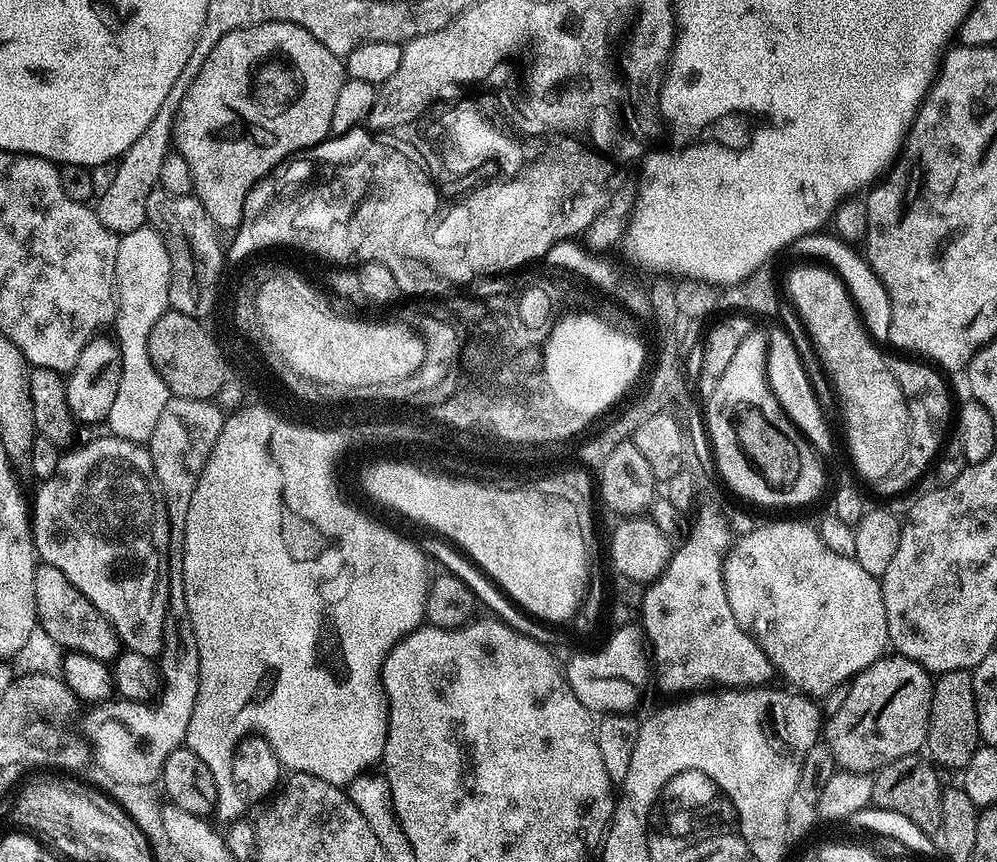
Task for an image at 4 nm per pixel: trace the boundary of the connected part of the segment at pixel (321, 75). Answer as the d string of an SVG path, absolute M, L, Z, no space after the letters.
M271 20L258 26L239 28L222 37L214 46L214 50L210 50L206 62L202 62L194 82L190 82L190 86L176 110L174 148L186 160L186 166L190 168L190 174L192 175L192 191L196 199L202 202L206 214L217 229L237 229L242 222L243 203L246 202L248 192L256 183L263 179L272 169L285 163L293 154L300 154L307 149L313 149L317 144L329 139L332 131L330 118L334 114L334 102L338 98L338 90L342 90L345 79L343 59L330 50L326 50L326 46L322 46L322 42L318 42L318 38L314 38L314 34L310 34L302 26L290 22L274 22Z

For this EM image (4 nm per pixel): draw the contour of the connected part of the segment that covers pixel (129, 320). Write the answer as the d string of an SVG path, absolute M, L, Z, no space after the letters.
M151 226L123 233L116 259L114 321L114 339L120 345L122 358L122 378L118 382L114 406L110 406L106 428L111 435L135 444L144 444L150 440L159 415L170 397L166 382L162 382L162 378L154 370L148 354L150 330L162 313L169 311L169 282L170 256L166 254L166 246L159 234Z

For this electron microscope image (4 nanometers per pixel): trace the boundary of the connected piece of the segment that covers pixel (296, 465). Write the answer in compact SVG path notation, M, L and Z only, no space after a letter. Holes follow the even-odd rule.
M233 411L230 418L225 419L217 442L201 471L186 516L183 562L186 609L197 642L200 676L197 701L190 715L184 744L194 750L194 754L198 754L212 772L228 774L232 771L232 753L236 745L245 736L263 736L266 742L270 742L285 769L314 774L314 778L322 778L322 782L348 786L352 780L375 769L384 759L388 698L384 694L384 683L380 681L380 671L394 645L425 623L424 603L428 597L430 564L421 551L421 545L416 540L414 542L399 536L395 527L383 522L375 524L368 516L340 516L344 512L344 500L338 498L337 485L332 482L333 475L308 472L308 444L316 444L316 432L293 430L290 421L275 421L274 417L262 412L247 412L239 416ZM324 492L328 492L328 500L336 500L328 512L324 512L324 508L316 508L316 500L324 500Z

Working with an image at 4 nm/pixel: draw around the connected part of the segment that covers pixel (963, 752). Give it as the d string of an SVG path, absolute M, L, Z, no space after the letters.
M950 670L939 673L932 686L927 755L941 769L944 767L962 770L966 766L966 762L970 762L970 758L974 758L974 750L981 747L981 744L980 731L978 730L978 710L974 706L971 671Z

